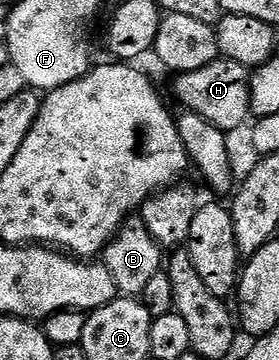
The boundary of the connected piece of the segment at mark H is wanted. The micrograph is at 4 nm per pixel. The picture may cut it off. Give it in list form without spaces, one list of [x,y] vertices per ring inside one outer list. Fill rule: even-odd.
[[[220,57],[212,65],[204,65],[204,69],[178,75],[175,78],[174,95],[183,103],[181,106],[185,110],[204,117],[204,121],[212,121],[212,125],[216,125],[221,131],[233,133],[245,119],[251,118],[251,74],[251,68]]]

